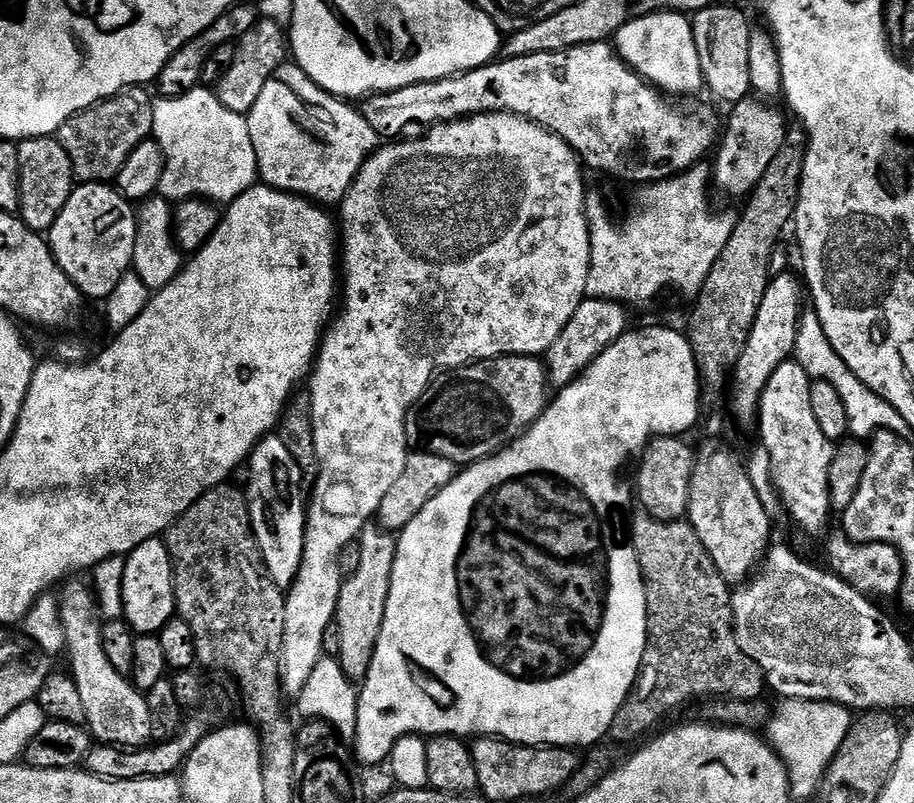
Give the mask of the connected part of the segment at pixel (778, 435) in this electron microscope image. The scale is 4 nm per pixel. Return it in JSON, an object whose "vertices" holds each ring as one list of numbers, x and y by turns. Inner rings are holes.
{"vertices":[[789,358,766,386,760,399,758,429,764,435,763,447,772,459,772,482,780,493,783,511,804,532,820,532,828,524,828,515,834,512,830,502,828,471,834,451,814,416,811,405,813,379,802,370,795,359]]}

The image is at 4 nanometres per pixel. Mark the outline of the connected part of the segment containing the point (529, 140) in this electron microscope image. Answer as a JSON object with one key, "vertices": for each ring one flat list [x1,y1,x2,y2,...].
{"vertices":[[487,112,481,116,469,116,467,120,452,120,449,124,429,127,425,132,428,133,421,140,404,138,377,148,362,166,344,200,338,205,338,244,342,249,342,311,323,333,320,351,316,354,314,371,310,377,314,446,320,466,306,504,302,566,296,575,296,581,287,591,284,602,286,622,280,655,280,683,285,693,293,698,299,697,308,687,314,674,314,666,318,666,325,655,326,630,336,619,338,598,346,579,340,569,342,550,356,542,360,533,369,527,371,520,368,519,371,516,373,519,379,513,382,498,386,498,388,491,394,487,394,481,402,475,402,470,406,470,410,455,408,413,413,406,424,397,424,391,441,374,499,356,539,357,547,353,548,348,554,346,554,338,558,338,558,334,566,330,566,322,574,318,574,310,578,310,578,306,586,298,586,278,590,274,590,230,584,209,586,172,574,149,541,124,509,112]]}

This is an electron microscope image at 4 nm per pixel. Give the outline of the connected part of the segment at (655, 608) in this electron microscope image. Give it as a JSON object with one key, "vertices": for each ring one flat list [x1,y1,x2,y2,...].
{"vertices":[[647,514,639,515,631,517,630,535,638,554,646,590,648,641,640,663,640,675,637,676,636,684,626,702,622,702,610,733,611,739,616,739,618,743,633,743,632,745,643,741,651,728,659,729,659,724,671,712,678,711,691,700,700,700,703,696,729,700,760,700,763,692,766,692,764,671,738,646,732,615,733,593,728,581,722,578,722,574,718,574,714,558,710,558,706,546,702,546,702,538,698,538,691,524,684,520,655,520]]}

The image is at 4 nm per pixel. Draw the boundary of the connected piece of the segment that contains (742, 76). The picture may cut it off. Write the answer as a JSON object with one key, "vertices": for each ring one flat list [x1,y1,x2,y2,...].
{"vertices":[[728,2,710,6,691,17,694,46,698,46,698,62,704,75,704,88,712,91,728,106,749,99,750,86,750,34,753,25,748,16,731,8]]}

